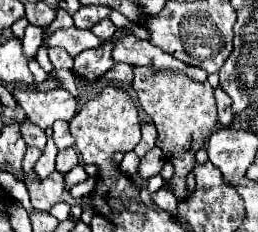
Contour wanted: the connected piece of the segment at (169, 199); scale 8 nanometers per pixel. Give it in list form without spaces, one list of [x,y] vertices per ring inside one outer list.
[[[165,188],[157,190],[155,194],[151,194],[151,200],[153,200],[159,208],[163,208],[165,212],[169,212],[169,214],[173,214],[173,216],[175,216],[178,200],[175,198],[175,194],[173,194],[171,190],[165,190]]]

